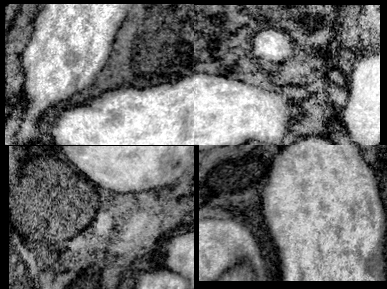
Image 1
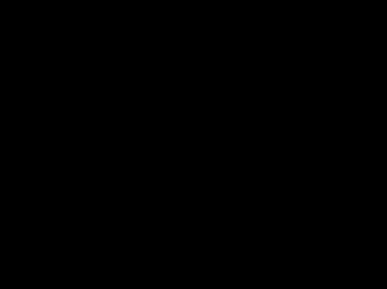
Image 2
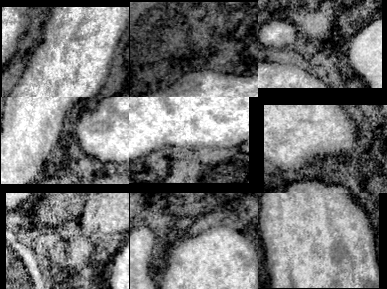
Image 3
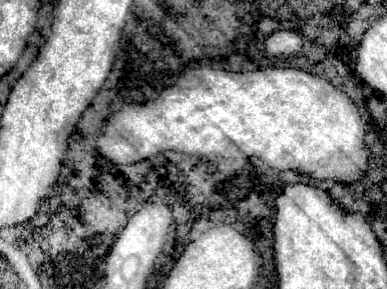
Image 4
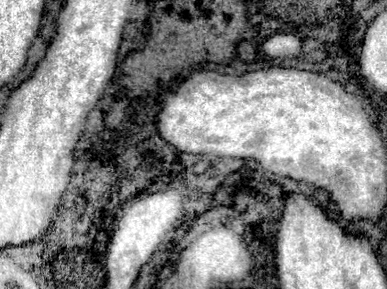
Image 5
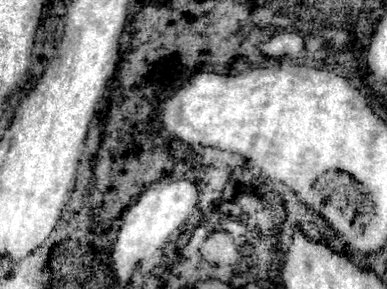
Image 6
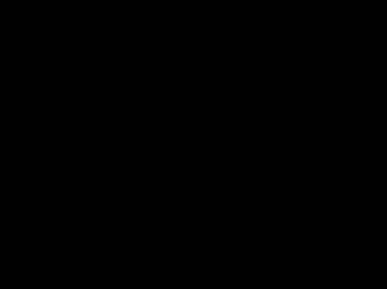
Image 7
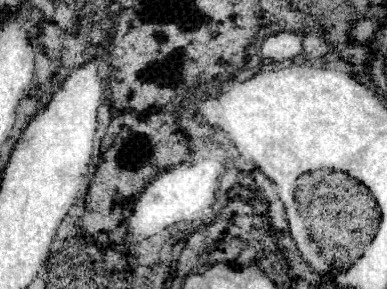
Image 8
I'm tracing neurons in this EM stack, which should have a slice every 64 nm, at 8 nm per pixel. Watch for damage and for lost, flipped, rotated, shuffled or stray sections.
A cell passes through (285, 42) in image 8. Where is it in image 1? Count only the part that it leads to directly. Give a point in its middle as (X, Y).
(273, 45)

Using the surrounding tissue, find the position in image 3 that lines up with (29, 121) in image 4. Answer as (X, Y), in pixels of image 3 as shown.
(30, 112)

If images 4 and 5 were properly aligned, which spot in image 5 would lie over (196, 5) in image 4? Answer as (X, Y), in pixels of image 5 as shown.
(195, 7)

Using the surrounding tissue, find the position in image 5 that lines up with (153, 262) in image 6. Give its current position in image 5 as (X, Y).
(149, 260)

